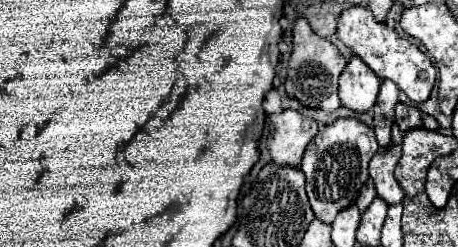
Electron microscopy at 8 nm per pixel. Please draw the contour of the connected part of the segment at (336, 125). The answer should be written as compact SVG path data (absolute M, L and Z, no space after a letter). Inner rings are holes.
M353 117L337 119L313 137L311 145L307 145L307 151L303 155L301 171L307 177L309 203L311 203L311 209L319 221L333 223L335 215L355 201L355 197L359 195L359 189L369 179L367 165L369 165L371 157L375 155L377 147L379 145L375 141L373 129L369 129L365 123L361 123L359 119L353 119ZM361 137L369 139L367 151L363 151L357 145Z

